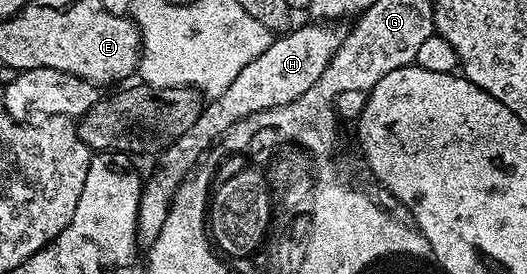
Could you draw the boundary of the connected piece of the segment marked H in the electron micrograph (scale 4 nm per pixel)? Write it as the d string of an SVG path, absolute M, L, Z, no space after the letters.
M334 23L310 24L314 25L302 25L299 29L294 27L275 36L271 40L268 51L260 51L260 55L256 55L256 59L252 59L252 63L248 63L248 67L244 67L244 71L240 71L240 75L236 75L236 79L232 79L232 83L228 87L228 91L224 91L224 95L207 100L202 106L202 114L196 119L196 123L192 123L192 127L188 127L188 131L184 131L184 135L180 135L180 139L176 139L176 143L172 143L167 149L162 150L157 158L157 161L159 160L158 170L151 177L147 176L142 183L142 208L138 215L139 242L153 243L158 238L160 227L164 227L166 212L170 210L170 200L174 198L174 192L190 176L207 150L218 142L234 124L244 120L248 115L268 111L272 107L280 107L285 110L288 103L300 99L300 95L304 95L304 91L308 91L308 87L312 87L324 75L325 68L332 63L332 59L342 43L344 33L343 30L338 30L339 26Z

